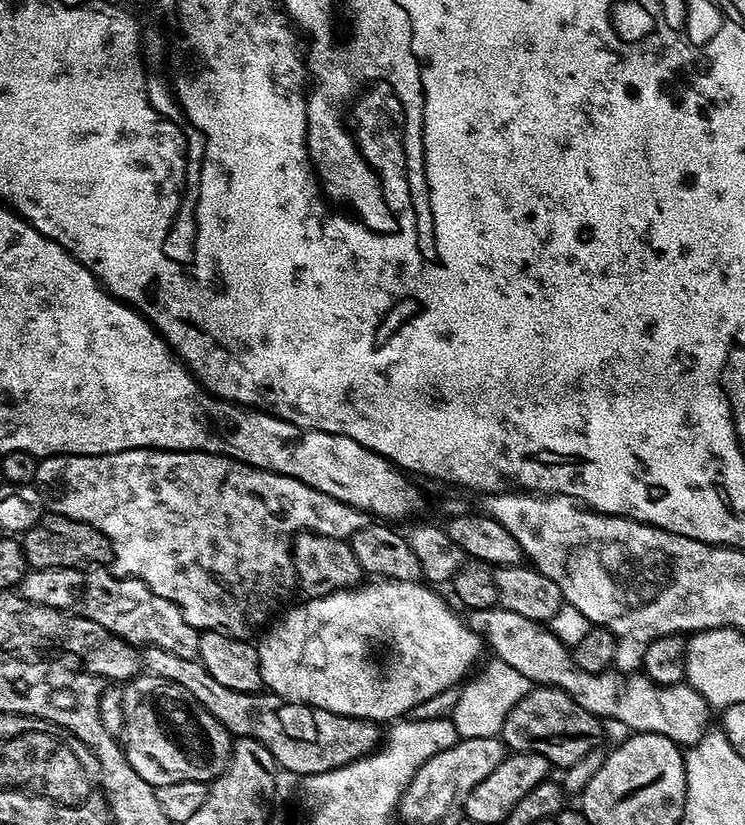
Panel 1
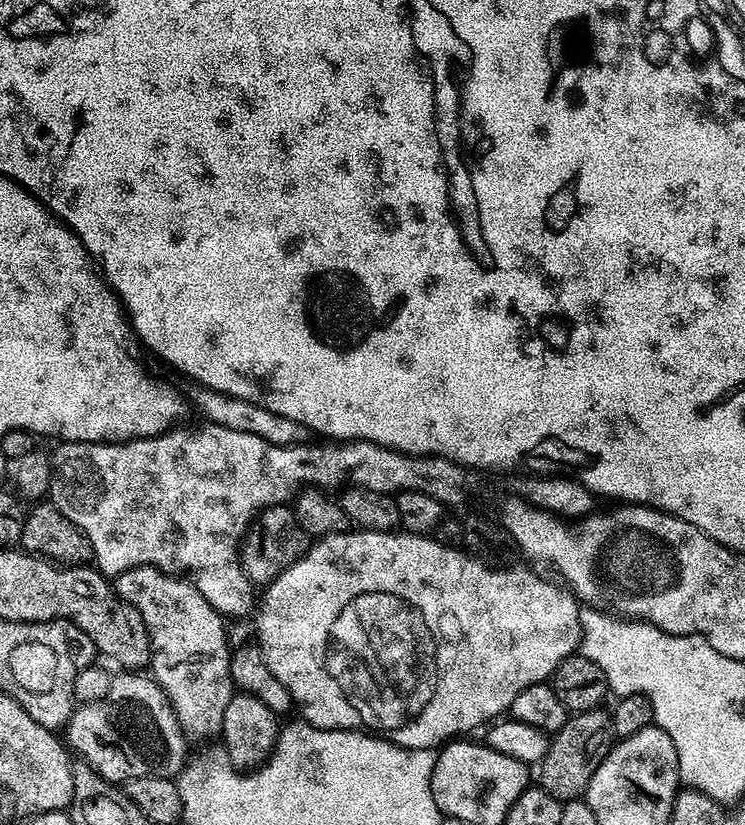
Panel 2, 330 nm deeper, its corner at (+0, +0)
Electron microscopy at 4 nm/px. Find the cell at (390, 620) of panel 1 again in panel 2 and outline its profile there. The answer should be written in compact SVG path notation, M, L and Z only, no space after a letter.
M349 530L346 532L334 532L331 536L325 536L317 539L315 543L309 547L302 558L298 558L298 562L294 562L282 574L278 574L278 578L272 581L263 589L264 601L259 601L256 616L256 636L262 654L266 658L266 666L270 666L270 670L277 676L278 682L282 682L282 686L286 686L286 690L290 690L290 698L293 705L298 706L298 712L302 715L303 723L313 724L315 728L325 728L326 730L339 730L339 732L362 732L371 734L379 739L388 740L392 744L397 744L400 748L431 748L439 749L445 742L451 741L453 738L459 737L461 734L468 734L471 728L483 729L489 722L495 721L497 718L503 717L505 713L511 709L514 698L518 698L518 694L522 694L522 690L526 690L526 686L534 686L535 684L543 684L555 672L556 667L573 655L581 647L582 633L580 630L580 610L581 605L575 596L567 587L555 584L552 580L547 580L544 576L539 576L536 572L531 572L528 568L516 568L517 566L493 566L491 563L485 562L475 555L469 554L467 551L461 550L459 547L451 544L443 544L439 538L433 538L431 535L416 536L412 532L403 530L393 530L390 532L365 532L363 530Z

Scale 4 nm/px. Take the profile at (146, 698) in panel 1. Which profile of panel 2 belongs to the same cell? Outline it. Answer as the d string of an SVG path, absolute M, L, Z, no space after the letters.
M136 670L119 674L113 675L106 698L81 704L73 711L66 725L67 747L109 782L127 782L147 776L179 777L190 756L189 741L180 728L168 695L151 675Z

